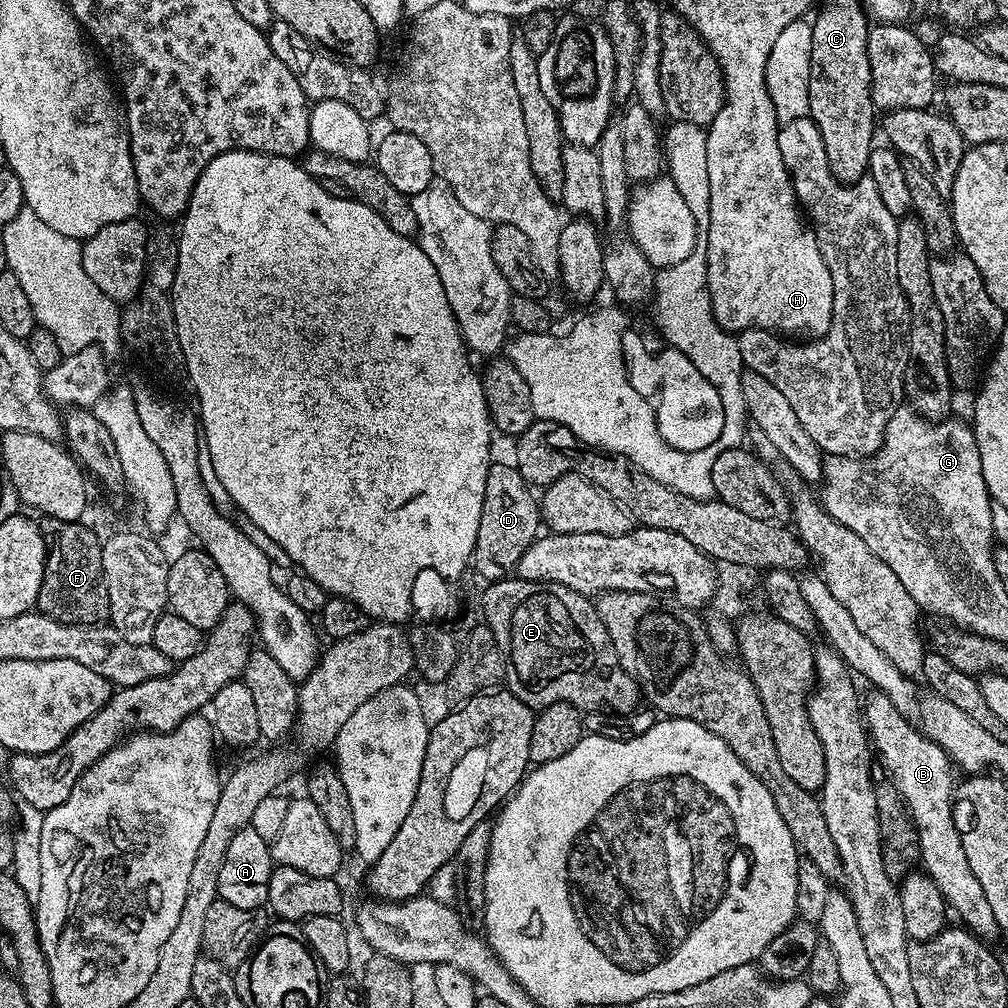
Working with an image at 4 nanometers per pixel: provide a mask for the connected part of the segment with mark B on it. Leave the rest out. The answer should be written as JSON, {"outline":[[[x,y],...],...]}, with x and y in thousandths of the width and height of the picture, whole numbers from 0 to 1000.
{"outline":[[[866,686],[865,691],[859,694],[855,702],[855,714],[859,719],[859,725],[863,731],[864,737],[867,739],[868,749],[877,757],[877,762],[881,766],[885,766],[883,771],[884,777],[897,793],[898,799],[905,809],[906,815],[909,819],[910,827],[913,828],[913,854],[916,864],[921,866],[929,878],[931,883],[935,883],[937,892],[945,906],[952,908],[951,916],[957,922],[966,926],[969,930],[975,931],[977,934],[984,935],[989,932],[992,920],[986,911],[986,903],[982,903],[982,895],[978,895],[978,887],[974,884],[974,879],[970,875],[970,871],[966,871],[966,863],[962,863],[962,855],[958,855],[958,843],[954,843],[954,831],[950,827],[950,823],[946,819],[946,812],[944,811],[944,799],[946,797],[946,774],[944,778],[944,766],[946,767],[946,759],[941,754],[938,744],[935,744],[935,740],[931,740],[922,730],[918,730],[906,715],[896,710],[887,696],[883,696],[883,692],[879,692],[879,688]]]}

